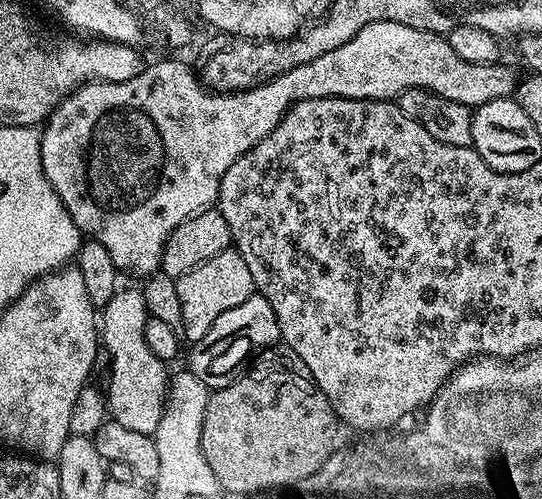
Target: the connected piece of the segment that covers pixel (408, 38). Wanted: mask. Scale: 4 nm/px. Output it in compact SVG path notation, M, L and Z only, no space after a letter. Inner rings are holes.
M389 20L370 22L366 26L362 26L362 30L358 30L358 34L354 34L354 38L350 38L350 42L342 42L342 46L338 46L334 50L326 50L326 54L322 54L310 62L302 62L302 66L294 66L294 70L281 76L275 76L274 79L267 80L265 84L258 84L244 92L213 92L205 87L199 75L195 71L191 72L182 61L160 60L157 64L149 63L134 78L126 78L126 82L98 80L84 84L75 92L70 93L67 98L61 100L59 106L44 121L40 132L42 170L46 174L50 186L54 186L62 206L66 206L70 218L74 218L74 222L79 226L81 233L85 237L102 242L102 246L106 246L110 258L114 258L114 266L121 273L133 272L134 275L140 276L139 278L147 278L153 272L160 271L162 250L172 231L182 222L189 220L191 216L197 216L199 212L206 211L219 201L222 174L226 174L226 170L230 170L230 166L234 166L234 162L238 162L238 158L242 158L242 154L250 151L257 142L265 140L297 100L326 98L327 96L350 98L351 100L392 100L399 97L401 92L411 88L424 88L427 92L433 92L442 98L450 98L454 102L462 102L468 108L475 110L480 104L491 100L503 100L515 93L518 76L515 76L506 64L501 62L474 66L474 62L466 62L466 58L458 58L458 54L454 54L454 50L450 50L450 42L441 33L418 30L414 26L402 26L398 22Z

